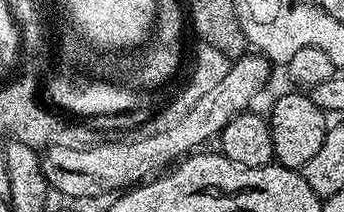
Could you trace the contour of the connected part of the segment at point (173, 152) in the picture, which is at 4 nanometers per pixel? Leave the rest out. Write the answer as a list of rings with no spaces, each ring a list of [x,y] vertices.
[[[246,54],[236,57],[230,63],[226,76],[211,90],[207,90],[207,94],[203,94],[203,98],[199,98],[199,102],[195,102],[195,106],[191,106],[191,110],[170,128],[157,128],[150,136],[141,136],[138,140],[109,140],[106,144],[90,143],[88,146],[52,145],[43,156],[45,176],[50,189],[54,193],[62,192],[65,196],[101,196],[104,192],[113,191],[116,193],[142,183],[172,162],[208,145],[205,143],[212,136],[213,139],[220,137],[231,118],[241,112],[250,111],[249,100],[255,99],[265,88],[265,83],[269,80],[270,61],[261,54],[253,55],[255,56]]]

